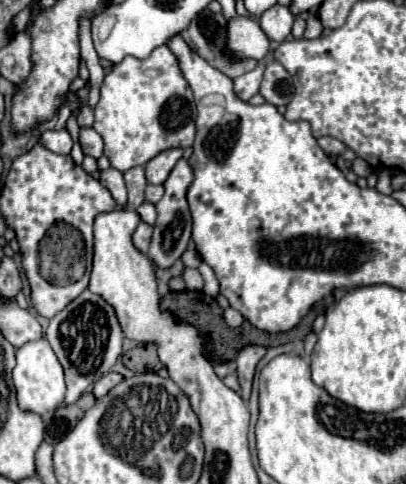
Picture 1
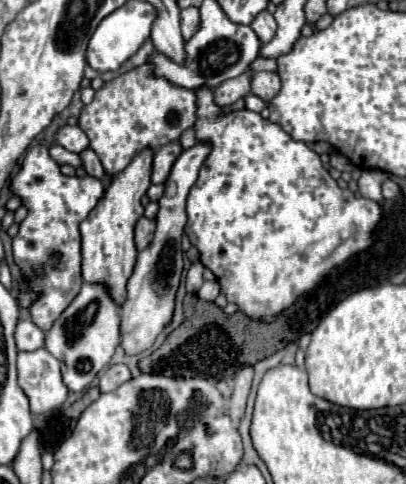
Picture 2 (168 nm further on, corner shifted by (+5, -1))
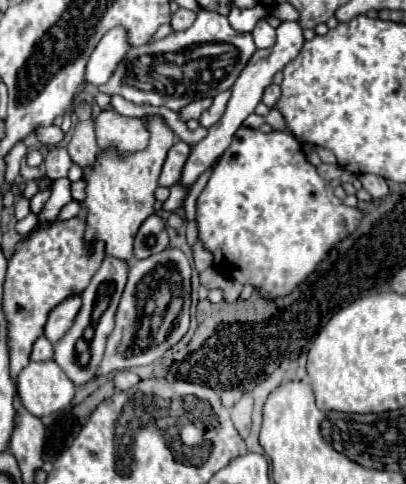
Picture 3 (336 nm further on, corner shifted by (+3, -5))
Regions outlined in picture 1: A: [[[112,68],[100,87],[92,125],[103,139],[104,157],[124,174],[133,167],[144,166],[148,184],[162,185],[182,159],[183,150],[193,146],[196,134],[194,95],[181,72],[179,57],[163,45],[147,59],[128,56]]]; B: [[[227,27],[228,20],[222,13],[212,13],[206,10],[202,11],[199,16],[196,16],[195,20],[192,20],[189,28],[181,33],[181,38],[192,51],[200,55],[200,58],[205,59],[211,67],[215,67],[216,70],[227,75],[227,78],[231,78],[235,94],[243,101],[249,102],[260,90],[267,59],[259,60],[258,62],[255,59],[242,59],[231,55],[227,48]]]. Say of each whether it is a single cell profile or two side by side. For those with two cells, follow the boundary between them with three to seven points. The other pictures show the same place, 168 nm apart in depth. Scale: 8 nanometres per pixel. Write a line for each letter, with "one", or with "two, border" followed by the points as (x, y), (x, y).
A: two, border (182, 150), (177, 147), (167, 148), (153, 156), (143, 165)
B: two, border (258, 62), (247, 72), (231, 79)

